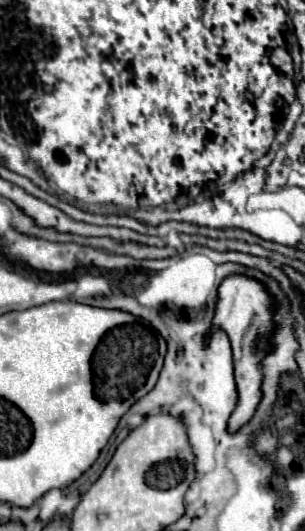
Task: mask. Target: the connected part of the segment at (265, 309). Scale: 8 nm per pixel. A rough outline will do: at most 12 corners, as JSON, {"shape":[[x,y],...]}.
{"shape":[[226,277],[214,325],[234,347],[238,431],[262,397],[260,359],[272,331],[270,295]]}

